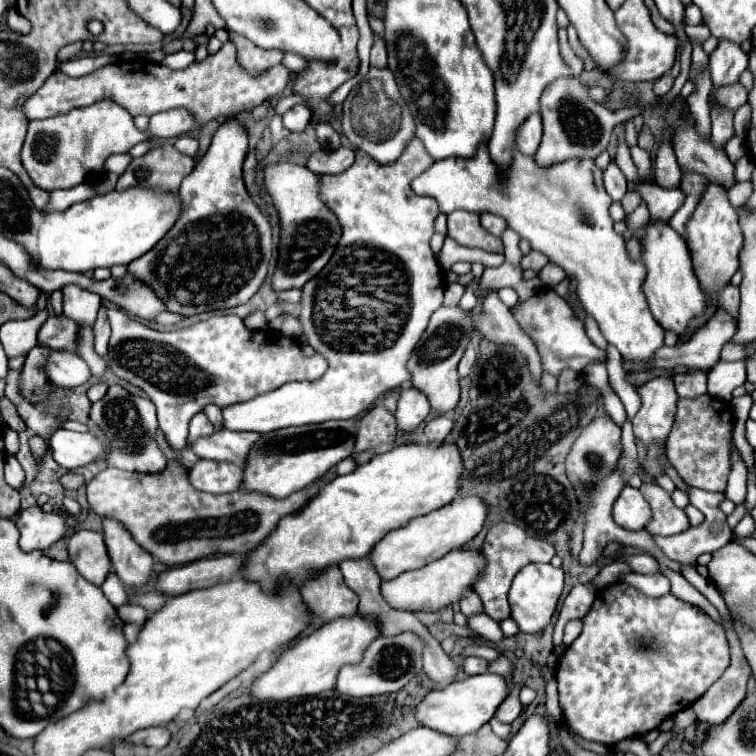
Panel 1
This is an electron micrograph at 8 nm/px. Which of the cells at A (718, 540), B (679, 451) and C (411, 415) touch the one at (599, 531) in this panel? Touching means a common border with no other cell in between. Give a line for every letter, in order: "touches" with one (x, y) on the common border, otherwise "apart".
A: touches (663, 552)
B: apart
C: apart

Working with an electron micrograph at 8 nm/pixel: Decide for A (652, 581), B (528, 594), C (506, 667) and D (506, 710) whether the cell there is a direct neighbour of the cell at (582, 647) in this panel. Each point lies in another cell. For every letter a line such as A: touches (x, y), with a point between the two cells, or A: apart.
A: touches (643, 592)
B: apart
C: apart
D: apart

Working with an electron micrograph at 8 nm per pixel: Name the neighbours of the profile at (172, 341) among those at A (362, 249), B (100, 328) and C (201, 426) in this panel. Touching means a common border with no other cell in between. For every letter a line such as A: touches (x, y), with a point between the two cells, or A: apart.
A: touches (286, 383)
B: touches (109, 329)
C: touches (189, 426)

